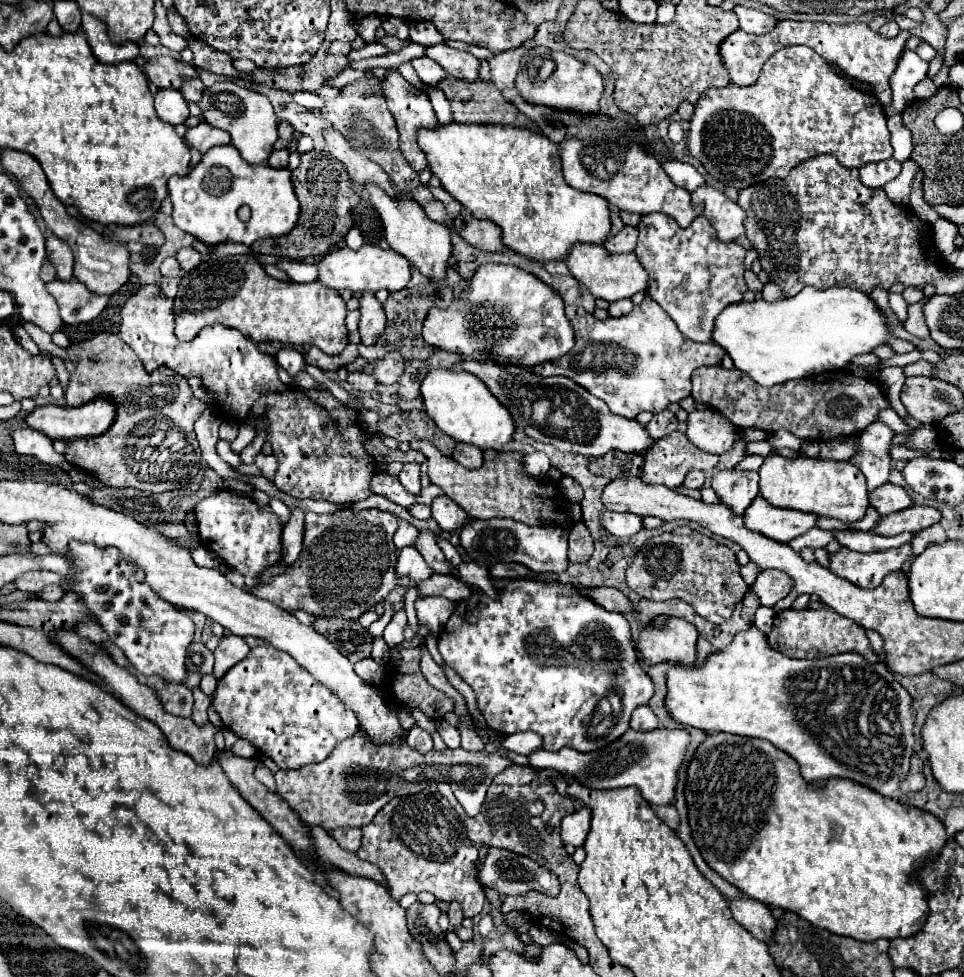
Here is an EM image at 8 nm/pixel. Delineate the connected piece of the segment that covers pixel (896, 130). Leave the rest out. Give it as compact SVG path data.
M890 112L888 116L888 128L892 134L892 148L894 148L894 158L904 164L904 160L910 158L912 154L912 134L910 130L904 128L902 116L898 112Z

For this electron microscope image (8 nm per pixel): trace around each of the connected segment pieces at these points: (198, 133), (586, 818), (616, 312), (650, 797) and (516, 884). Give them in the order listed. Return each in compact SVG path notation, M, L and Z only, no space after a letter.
M200 122L200 124L194 126L194 128L188 128L186 134L184 134L184 140L186 140L192 148L200 150L202 154L208 152L212 146L230 144L228 132L218 130L218 128L212 128L212 126L206 124L206 122Z
M580 808L578 812L566 816L562 820L562 842L572 844L572 846L584 846L584 840L590 832L590 810Z
M616 300L616 302L610 304L608 314L610 314L610 316L624 316L624 314L630 314L632 308L634 308L632 300Z
M656 728L652 732L634 732L628 730L624 736L604 746L602 750L594 750L582 754L572 748L562 748L560 752L540 750L532 756L536 768L554 768L558 772L576 778L582 786L588 788L624 788L636 786L642 798L650 804L672 804L674 788L678 782L678 770L684 766L684 752L690 742L690 734L686 730L666 730Z
M490 848L488 850L488 854L478 870L478 882L482 886L494 888L500 896L520 896L530 890L540 890L546 896L558 894L558 878L548 868L542 868L536 862L532 862L530 858L518 856L510 850L504 850L504 848Z

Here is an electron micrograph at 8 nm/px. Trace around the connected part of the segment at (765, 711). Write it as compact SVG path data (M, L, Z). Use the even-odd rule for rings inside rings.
M752 626L720 652L712 652L696 666L672 666L666 672L668 694L664 708L672 720L684 726L700 728L708 734L730 732L748 738L764 738L776 748L790 754L808 782L826 778L850 778L882 796L896 796L900 780L906 776L912 758L912 700L910 694L894 680L884 662L868 664L856 652L836 654L816 660L784 656L768 646L766 636Z

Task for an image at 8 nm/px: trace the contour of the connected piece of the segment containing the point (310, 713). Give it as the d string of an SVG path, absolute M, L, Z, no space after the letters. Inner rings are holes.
M270 644L250 648L248 656L226 672L214 692L214 708L228 730L254 744L282 770L298 770L306 764L322 762L340 740L358 730L356 716L352 716L352 710L344 708L344 704L336 700L332 690L324 688L324 684L320 684L308 670L292 660L292 656L272 648Z

